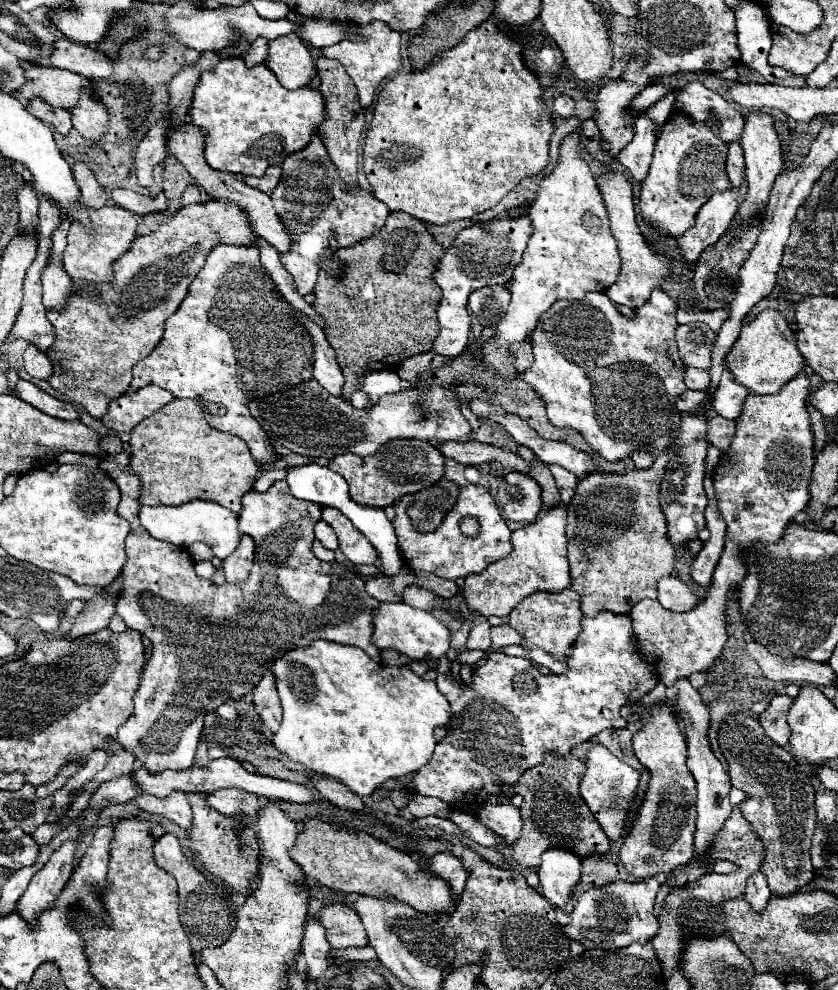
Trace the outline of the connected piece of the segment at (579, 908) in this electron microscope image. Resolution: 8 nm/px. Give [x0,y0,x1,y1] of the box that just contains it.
[564,878,660,950]

